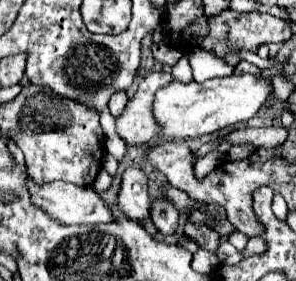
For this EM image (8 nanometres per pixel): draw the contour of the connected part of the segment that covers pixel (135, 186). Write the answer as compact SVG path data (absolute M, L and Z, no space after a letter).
M135 167L127 169L121 179L117 209L121 211L123 217L135 219L137 223L141 223L149 235L155 235L157 227L151 221L149 205L151 205L151 199L149 199L147 175L143 173L143 169L135 169Z

